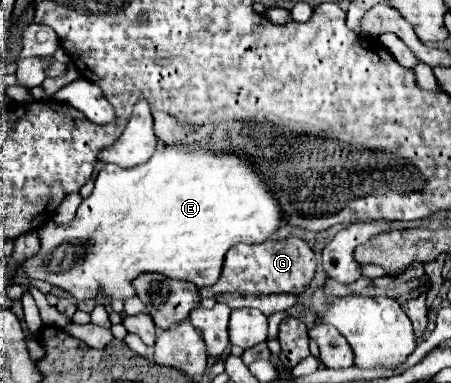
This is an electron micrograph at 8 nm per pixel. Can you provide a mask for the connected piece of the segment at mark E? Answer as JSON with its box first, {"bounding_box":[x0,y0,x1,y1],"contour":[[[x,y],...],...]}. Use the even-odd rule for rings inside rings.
{"bounding_box":[22,142,284,300],"contour":[[[198,142],[160,144],[154,156],[142,166],[120,168],[106,164],[96,176],[94,192],[78,206],[76,218],[68,226],[48,222],[38,230],[42,240],[40,252],[24,260],[22,266],[28,276],[68,290],[76,300],[94,298],[98,290],[102,290],[104,296],[128,300],[134,296],[132,280],[142,272],[160,272],[206,288],[220,278],[224,256],[234,244],[260,244],[274,236],[284,224],[282,206],[266,174],[246,154],[222,152]]]}

